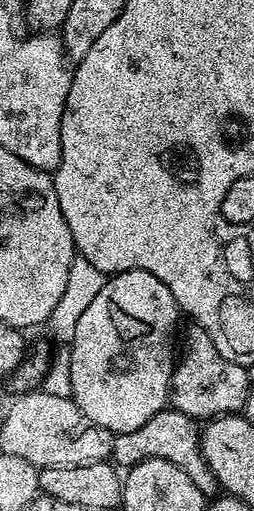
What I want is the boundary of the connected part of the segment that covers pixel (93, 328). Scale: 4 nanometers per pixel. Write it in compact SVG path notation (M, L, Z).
M130 269L108 276L101 291L94 296L77 320L76 335L70 341L71 390L69 396L76 410L87 416L88 422L105 427L113 435L125 431L137 431L153 415L168 404L171 396L171 376L176 358L171 357L171 340L175 337L175 324L181 318L179 305L173 299L169 287L149 275L149 271Z

